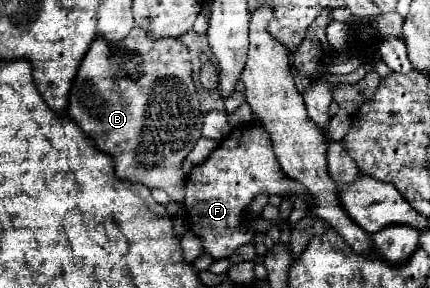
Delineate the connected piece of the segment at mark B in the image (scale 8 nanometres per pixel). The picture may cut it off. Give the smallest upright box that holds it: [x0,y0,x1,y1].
[67,27,203,203]

